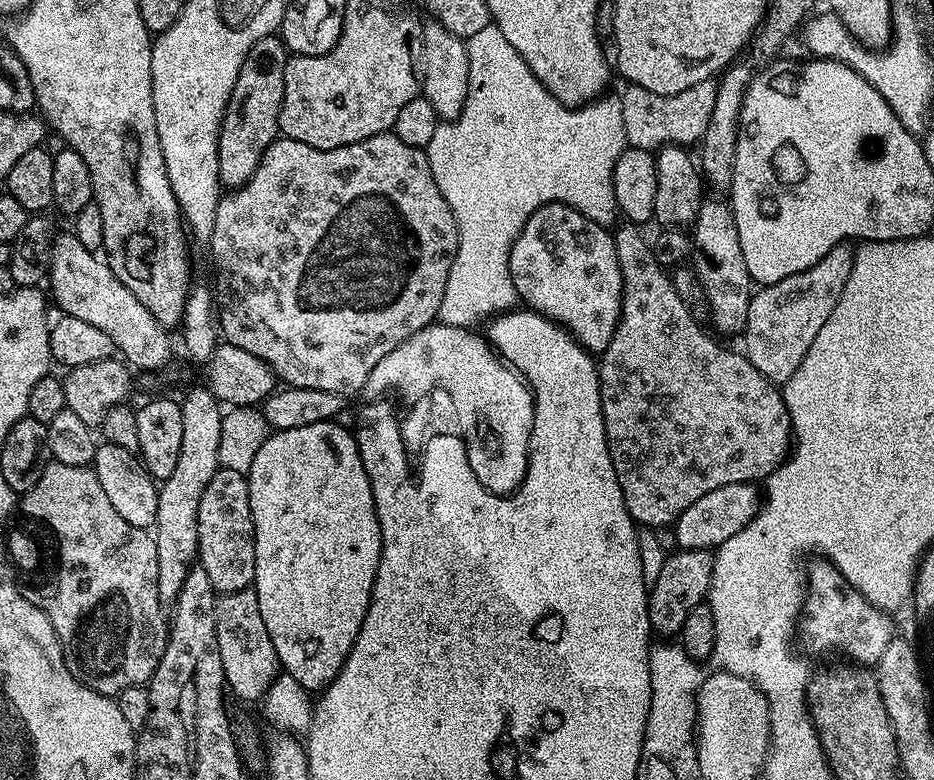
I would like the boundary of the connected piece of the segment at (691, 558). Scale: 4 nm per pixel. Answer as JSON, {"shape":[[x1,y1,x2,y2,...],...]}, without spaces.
{"shape":[[683,549,674,552,673,556,665,555,648,594,648,617,653,633,657,637,660,635,660,638,672,638,679,634,682,622,686,622,686,614,690,614,694,606,705,603,714,570,714,556,709,549]]}

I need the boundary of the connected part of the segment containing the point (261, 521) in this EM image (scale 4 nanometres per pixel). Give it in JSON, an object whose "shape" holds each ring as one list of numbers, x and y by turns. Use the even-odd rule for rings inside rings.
{"shape":[[335,419,323,420,314,422,314,426,298,426,294,430,273,431,268,441,258,450,258,454,254,454,254,462,246,468,250,490,250,514,254,522,254,587,258,594,258,610,262,610,262,622,266,622,266,634,270,634,270,642,274,642,274,650,280,659,281,669,287,676,294,678,294,682,298,682,312,694,327,688,331,680,340,673,358,638,358,630,362,630,362,622,370,606,382,546,380,523,374,506,368,469,362,466,355,435,336,423,340,422]]}

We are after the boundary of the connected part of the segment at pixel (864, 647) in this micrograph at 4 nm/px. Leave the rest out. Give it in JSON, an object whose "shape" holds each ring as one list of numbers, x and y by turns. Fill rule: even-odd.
{"shape":[[816,558,806,568,804,607,798,621,798,644,805,653,837,652,860,666,880,663,886,646,894,639,892,620,887,611,877,608,857,588,850,586,827,558],[804,648,805,649,804,649],[808,651,808,652,807,652]]}

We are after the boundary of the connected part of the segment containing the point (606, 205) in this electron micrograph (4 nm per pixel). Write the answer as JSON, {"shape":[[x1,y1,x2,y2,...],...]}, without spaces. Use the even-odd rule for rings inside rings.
{"shape":[[490,22,486,26,482,26,482,30,478,30,478,34,467,37,466,43,468,46,468,89,464,108,461,110,460,116,451,121,450,126,441,126,438,130,434,130,434,138,430,138,426,149,430,170,434,174,434,182,438,182,438,190,442,190,442,198,446,198,446,202,454,214,454,222,458,226,458,250,454,262,450,266,450,278,446,278,446,294,442,294,442,306,438,320,441,324,459,328,472,328,479,320,487,321,499,313,517,307,518,297,508,269,510,250,514,246,522,226,526,226,530,214,534,214,534,210,538,210,543,204,565,204,578,210,586,218,605,226,617,223,614,166,625,148,629,147,625,123,622,122,622,102,619,95,605,94,593,100,591,104,583,106,569,106,558,102,558,98,554,98,554,94,550,94,550,90,546,90,546,86,542,86,542,82,538,82,538,78,532,73,530,66,526,66,522,54,518,54,518,50,514,50,514,46,510,46,510,42,506,42,502,30,498,30,498,26,494,23]]}

